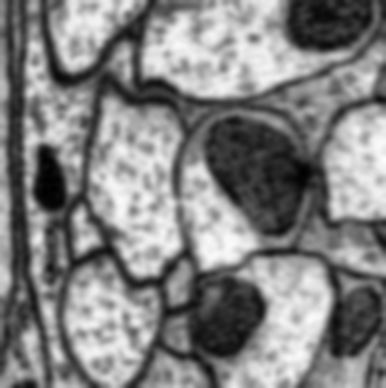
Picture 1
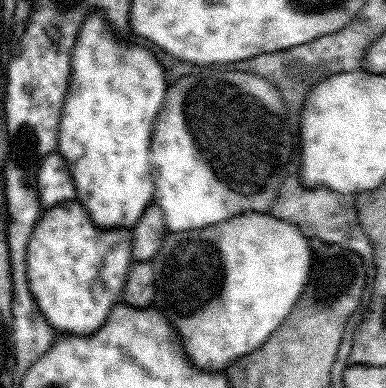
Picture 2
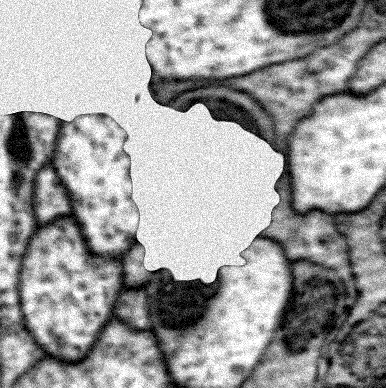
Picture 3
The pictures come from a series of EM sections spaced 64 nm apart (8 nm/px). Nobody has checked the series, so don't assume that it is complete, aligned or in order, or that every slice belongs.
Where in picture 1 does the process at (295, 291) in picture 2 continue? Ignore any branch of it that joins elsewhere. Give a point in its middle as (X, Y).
(259, 326)

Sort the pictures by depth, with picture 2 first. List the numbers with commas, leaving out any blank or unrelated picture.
2, 1, 3

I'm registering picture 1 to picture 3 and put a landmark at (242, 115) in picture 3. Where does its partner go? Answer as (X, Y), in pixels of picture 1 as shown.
(268, 140)

